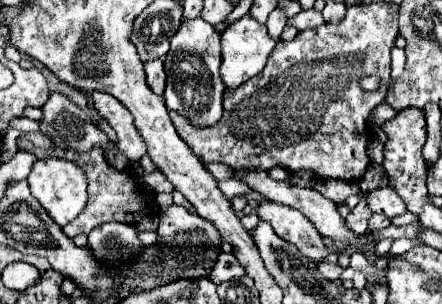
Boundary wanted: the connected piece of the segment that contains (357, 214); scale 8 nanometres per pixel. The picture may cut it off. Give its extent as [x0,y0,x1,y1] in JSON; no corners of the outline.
[346,195,372,235]

